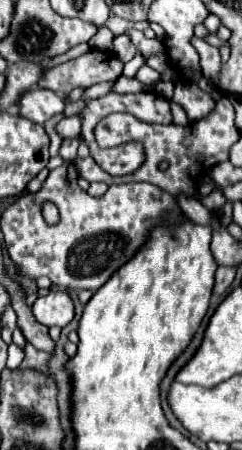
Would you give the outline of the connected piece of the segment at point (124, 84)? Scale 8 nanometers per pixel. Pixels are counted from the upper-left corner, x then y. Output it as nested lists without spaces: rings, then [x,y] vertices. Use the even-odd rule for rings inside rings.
[[[120,76],[116,81],[115,85],[112,88],[112,92],[116,92],[119,94],[126,93],[136,93],[137,91],[142,91],[146,86],[142,83],[138,83],[135,77],[127,78],[125,76]]]

